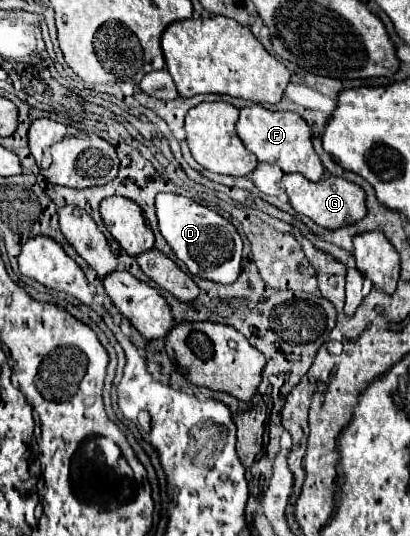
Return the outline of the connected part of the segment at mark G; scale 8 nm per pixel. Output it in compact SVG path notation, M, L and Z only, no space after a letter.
M284 174L282 184L286 188L286 194L290 198L292 208L298 214L308 216L318 226L328 228L328 230L338 230L342 226L356 224L368 212L364 190L360 186L344 180L344 178L338 178L338 176L328 176L328 178L322 178L320 182L310 182L302 174Z

